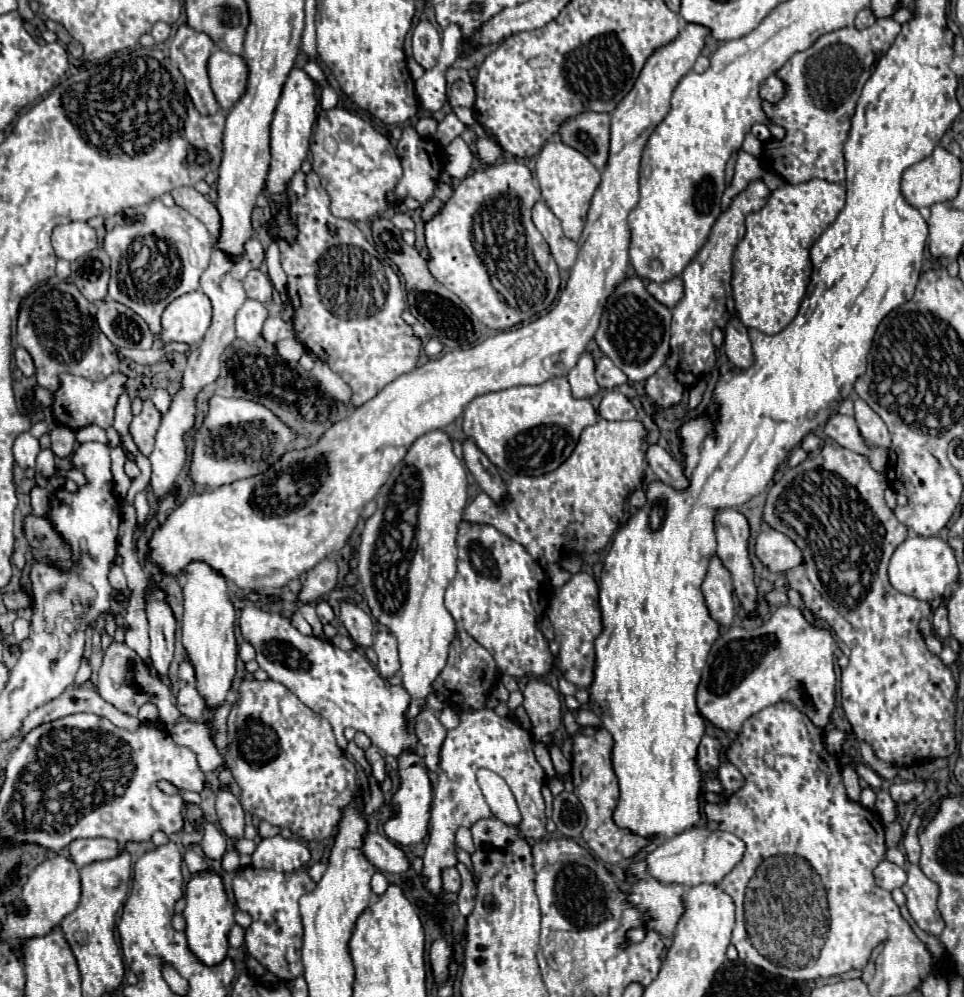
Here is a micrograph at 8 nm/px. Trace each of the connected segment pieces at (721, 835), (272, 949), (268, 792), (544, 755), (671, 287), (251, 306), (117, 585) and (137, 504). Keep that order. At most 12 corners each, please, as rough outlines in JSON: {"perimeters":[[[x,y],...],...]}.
{"perimeters":[[[692,827],[646,855],[660,883],[718,883],[746,851],[726,831]],[[242,867],[246,949],[282,981],[302,975],[306,871]],[[242,681],[224,763],[244,811],[334,835],[356,769],[332,725]],[[536,743],[536,761],[544,767],[548,779],[556,777],[546,745]],[[682,279],[648,283],[648,293],[668,309],[682,299]],[[246,299],[236,313],[236,335],[254,343],[268,311]],[[118,565],[108,579],[118,593],[126,593],[126,577]],[[146,493],[134,499],[136,525],[142,527],[148,519],[150,505]]]}

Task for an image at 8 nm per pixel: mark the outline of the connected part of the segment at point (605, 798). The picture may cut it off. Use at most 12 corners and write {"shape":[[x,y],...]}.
{"shape":[[604,727],[576,735],[570,775],[586,845],[604,863],[632,859],[654,837],[612,819],[618,779]]}

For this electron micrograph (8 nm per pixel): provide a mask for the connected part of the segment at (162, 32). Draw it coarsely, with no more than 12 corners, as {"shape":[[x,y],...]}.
{"shape":[[156,23],[152,37],[164,43],[170,37],[168,23]]}

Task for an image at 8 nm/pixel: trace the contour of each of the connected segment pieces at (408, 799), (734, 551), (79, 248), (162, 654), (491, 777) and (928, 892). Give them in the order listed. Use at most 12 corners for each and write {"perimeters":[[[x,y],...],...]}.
{"perimeters":[[[416,753],[398,757],[402,785],[384,831],[398,845],[428,835],[432,785]],[[740,511],[716,515],[716,555],[736,597],[756,617],[758,591]],[[84,221],[58,225],[52,233],[56,257],[76,261],[98,247]],[[166,593],[146,595],[150,661],[166,675],[174,657],[176,619]],[[480,769],[478,783],[494,817],[521,821],[516,799],[500,775]],[[910,865],[906,907],[922,931],[940,937],[938,885]]]}

